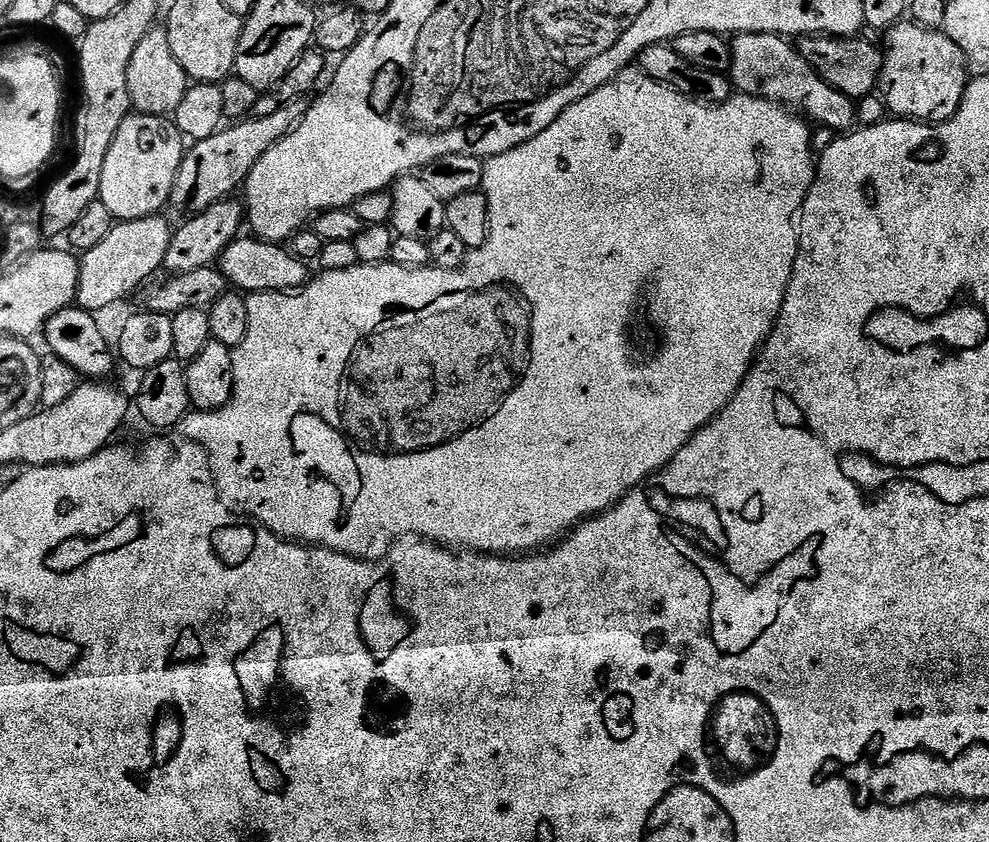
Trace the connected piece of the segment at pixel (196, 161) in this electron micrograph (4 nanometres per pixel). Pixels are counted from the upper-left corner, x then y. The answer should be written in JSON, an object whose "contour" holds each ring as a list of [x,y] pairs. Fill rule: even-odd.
{"contour":[[[303,99],[295,100],[274,110],[274,114],[253,115],[251,118],[229,123],[210,138],[195,141],[187,149],[184,161],[180,164],[168,199],[167,215],[173,221],[180,222],[198,212],[206,211],[209,206],[220,200],[229,199],[235,193],[232,191],[235,188],[237,191],[248,179],[250,170],[254,170],[258,158],[262,158],[262,154],[266,154],[270,146],[274,146],[287,132],[292,131],[307,109],[308,104]]]}

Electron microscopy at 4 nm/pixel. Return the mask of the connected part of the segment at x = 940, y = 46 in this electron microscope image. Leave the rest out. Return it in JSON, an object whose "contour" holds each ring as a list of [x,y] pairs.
{"contour":[[[915,22],[896,24],[887,29],[887,36],[888,45],[882,48],[878,95],[892,111],[889,113],[926,124],[945,124],[954,118],[970,79],[970,65],[958,45],[943,30],[924,28]]]}

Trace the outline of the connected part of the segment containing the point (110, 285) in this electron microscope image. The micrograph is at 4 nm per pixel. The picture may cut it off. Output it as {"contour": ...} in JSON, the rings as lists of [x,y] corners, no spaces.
{"contour":[[[160,214],[113,223],[110,234],[106,234],[98,246],[79,257],[80,277],[75,303],[96,314],[99,308],[108,308],[126,299],[139,284],[147,285],[147,280],[164,267],[173,231],[173,225]]]}

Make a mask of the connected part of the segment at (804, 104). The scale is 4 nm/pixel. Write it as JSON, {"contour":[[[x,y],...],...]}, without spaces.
{"contour":[[[742,32],[731,41],[731,46],[730,79],[737,93],[760,96],[775,104],[783,104],[785,108],[795,110],[807,118],[813,125],[833,128],[836,134],[851,129],[857,123],[857,105],[854,100],[828,85],[811,68],[791,39],[765,32]]]}

